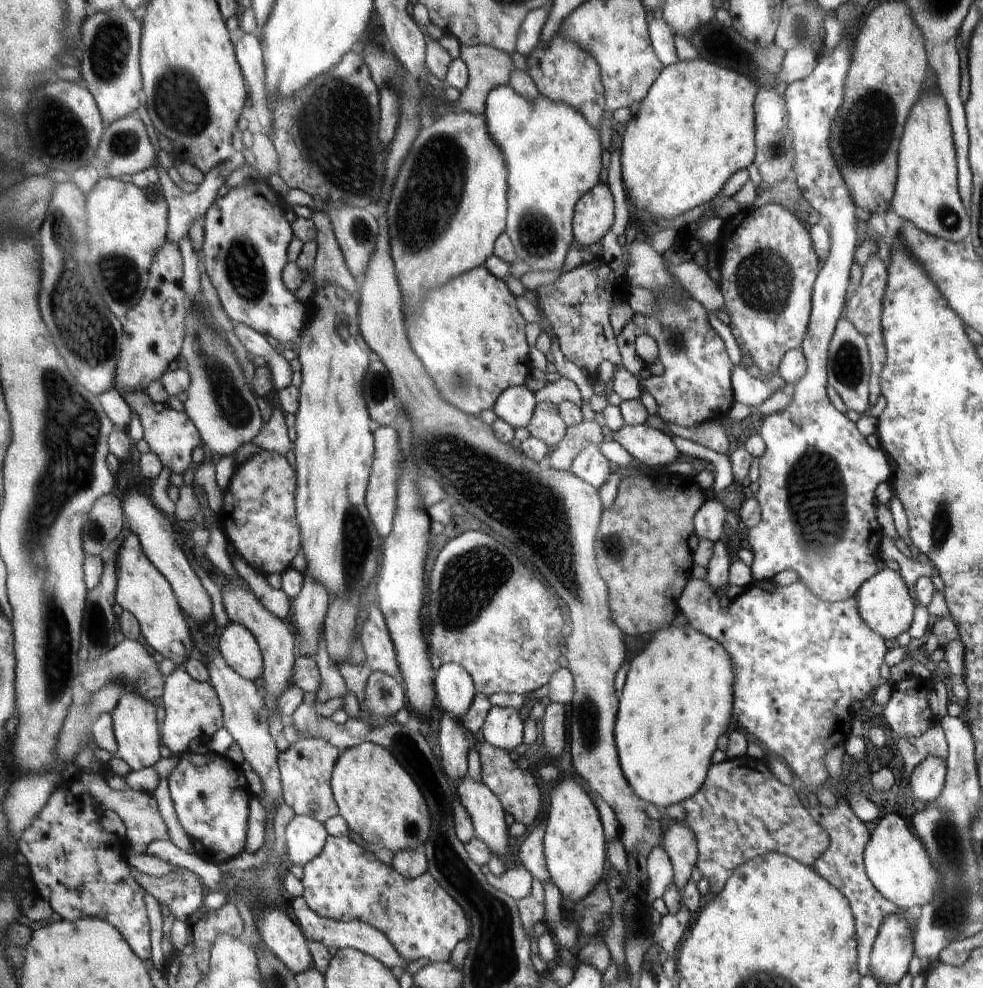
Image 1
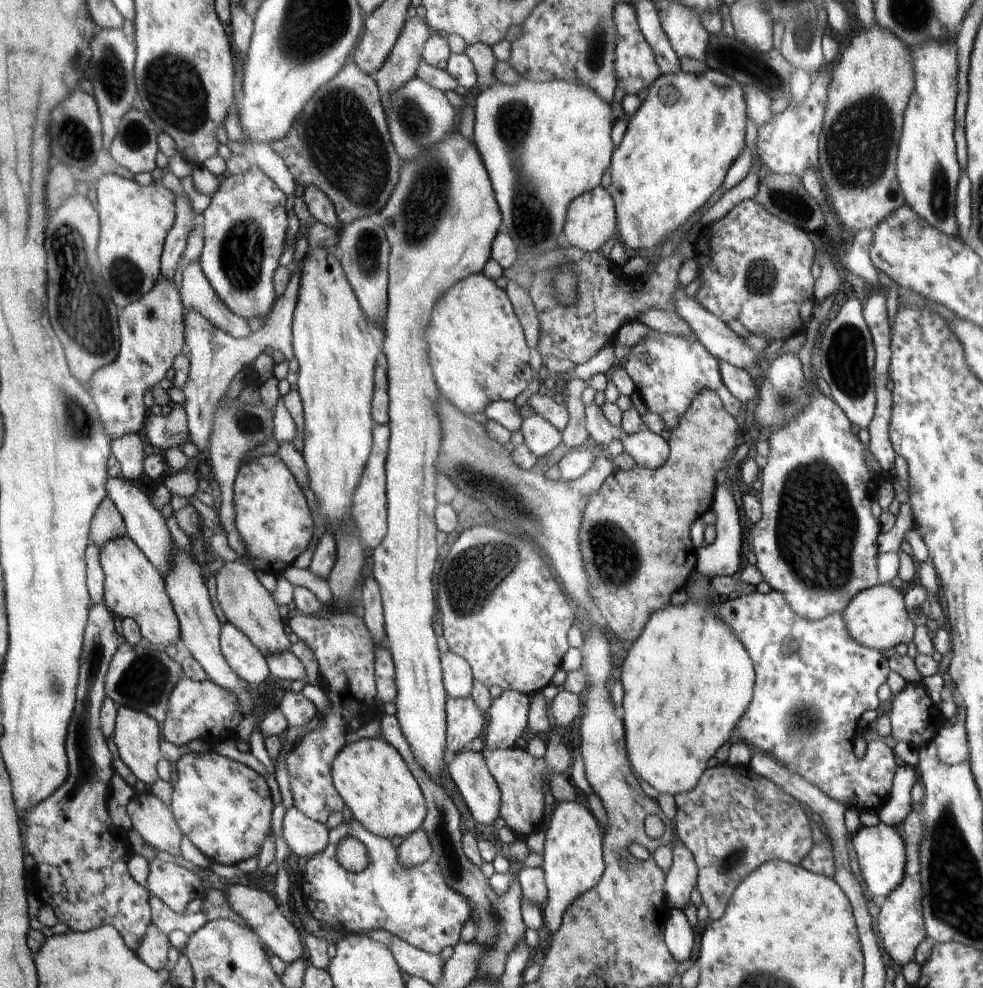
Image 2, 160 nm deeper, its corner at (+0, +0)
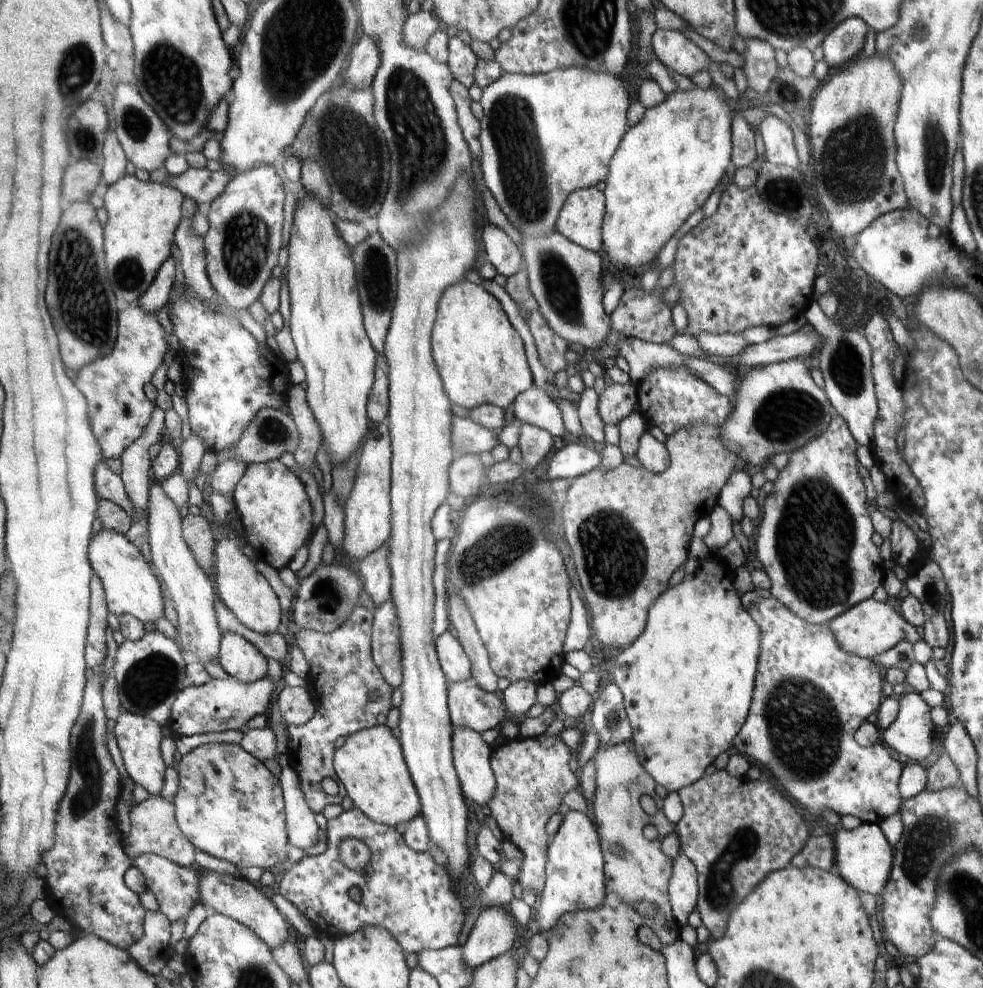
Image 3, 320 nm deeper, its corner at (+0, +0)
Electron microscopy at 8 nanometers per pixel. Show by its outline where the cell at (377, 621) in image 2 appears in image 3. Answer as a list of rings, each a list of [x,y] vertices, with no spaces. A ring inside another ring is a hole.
[[[388,543],[358,564],[362,590],[373,600],[376,608],[391,598],[390,566],[388,566]]]

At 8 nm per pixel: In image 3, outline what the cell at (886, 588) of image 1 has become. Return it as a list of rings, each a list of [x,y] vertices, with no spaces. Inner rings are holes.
[[[871,598],[851,607],[843,615],[839,615],[828,624],[833,629],[836,641],[847,652],[855,656],[874,659],[876,656],[888,652],[900,640],[906,640],[906,642],[914,645],[922,639],[914,626],[903,617],[903,614],[898,614],[897,611],[898,609],[892,608],[888,602],[878,602]]]

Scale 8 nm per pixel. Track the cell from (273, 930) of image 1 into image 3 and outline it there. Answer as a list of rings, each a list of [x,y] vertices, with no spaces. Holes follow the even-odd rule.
[[[209,872],[204,876],[200,875],[198,894],[200,894],[199,903],[204,907],[208,906],[214,912],[224,914],[246,925],[272,950],[282,948],[287,943],[288,924],[286,924],[286,920],[274,908],[274,904],[260,890],[256,890],[250,881],[236,876],[224,875],[223,873]]]

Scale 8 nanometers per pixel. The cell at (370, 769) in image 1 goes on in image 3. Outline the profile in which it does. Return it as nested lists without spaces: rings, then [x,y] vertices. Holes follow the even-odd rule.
[[[380,725],[348,736],[335,755],[334,771],[339,784],[355,807],[376,823],[392,826],[409,822],[420,816],[422,800],[418,800],[414,778],[410,778],[406,758],[402,756],[402,742],[398,742],[390,728]]]

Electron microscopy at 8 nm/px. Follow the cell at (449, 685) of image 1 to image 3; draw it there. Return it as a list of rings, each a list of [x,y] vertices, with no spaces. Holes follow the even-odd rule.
[[[445,631],[438,642],[439,662],[443,665],[447,681],[451,684],[463,683],[472,677],[471,660],[466,650],[450,631]]]

